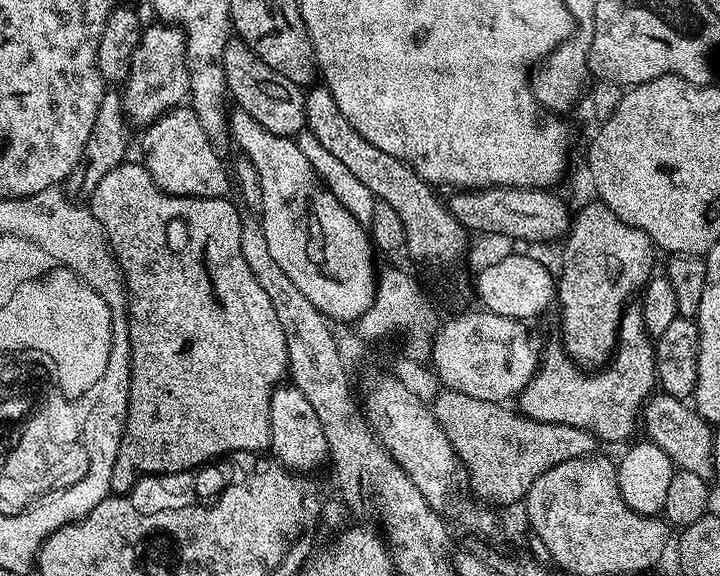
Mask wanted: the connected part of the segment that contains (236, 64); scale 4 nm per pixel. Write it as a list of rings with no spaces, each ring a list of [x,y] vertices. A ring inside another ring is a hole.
[[[238,38],[228,42],[228,48],[222,58],[222,66],[226,74],[228,96],[236,99],[235,107],[241,112],[250,114],[258,126],[262,126],[275,136],[295,137],[306,128],[306,106],[304,105],[305,89],[299,84],[290,82],[278,70],[270,70],[262,58],[254,54]]]

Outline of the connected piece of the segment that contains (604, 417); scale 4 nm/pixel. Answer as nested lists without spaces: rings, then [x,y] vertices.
[[[630,302],[620,315],[620,333],[616,339],[616,350],[612,354],[612,359],[603,368],[582,370],[580,365],[574,363],[566,354],[563,344],[548,344],[539,353],[534,378],[520,391],[518,408],[530,420],[578,426],[578,430],[586,430],[591,436],[595,436],[597,441],[604,443],[605,440],[608,444],[620,444],[623,440],[631,441],[631,436],[638,432],[638,417],[641,415],[642,405],[657,388],[656,346],[653,337],[648,335],[648,327],[644,325],[643,307],[639,303]]]

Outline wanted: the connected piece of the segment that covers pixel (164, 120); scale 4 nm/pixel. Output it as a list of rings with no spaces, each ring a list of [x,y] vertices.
[[[181,106],[165,112],[153,124],[147,125],[144,144],[148,153],[142,163],[154,178],[154,182],[171,196],[194,198],[227,197],[230,188],[230,168],[224,165],[221,153],[210,142],[202,122],[198,122],[191,107]]]

